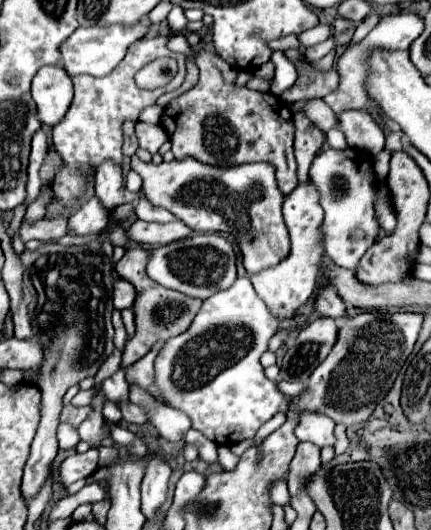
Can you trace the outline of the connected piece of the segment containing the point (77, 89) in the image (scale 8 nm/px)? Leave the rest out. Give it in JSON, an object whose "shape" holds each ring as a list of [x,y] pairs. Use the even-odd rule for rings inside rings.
{"shape":[[[154,36],[154,38],[140,38],[136,40],[130,48],[128,54],[124,56],[124,60],[104,78],[92,78],[92,76],[80,76],[74,78],[74,100],[72,106],[68,110],[68,114],[62,118],[62,122],[58,126],[52,128],[52,144],[58,152],[58,156],[62,158],[62,166],[58,168],[56,176],[50,182],[50,190],[52,190],[52,202],[46,208],[46,218],[70,218],[74,214],[72,206],[76,202],[76,198],[80,198],[86,190],[86,182],[88,178],[92,178],[96,174],[96,168],[104,162],[104,160],[112,160],[116,166],[122,166],[124,162],[124,154],[122,154],[122,142],[124,142],[124,134],[122,134],[122,124],[126,120],[136,122],[140,112],[148,106],[154,106],[156,100],[166,92],[164,88],[160,90],[140,90],[134,82],[134,74],[140,70],[140,66],[152,62],[152,58],[162,58],[162,56],[172,56],[178,60],[178,74],[176,78],[170,82],[172,86],[180,86],[184,82],[186,76],[186,56],[184,54],[176,54],[172,50],[166,48],[170,36]],[[82,164],[90,166],[90,172],[84,174],[80,168]]]}

